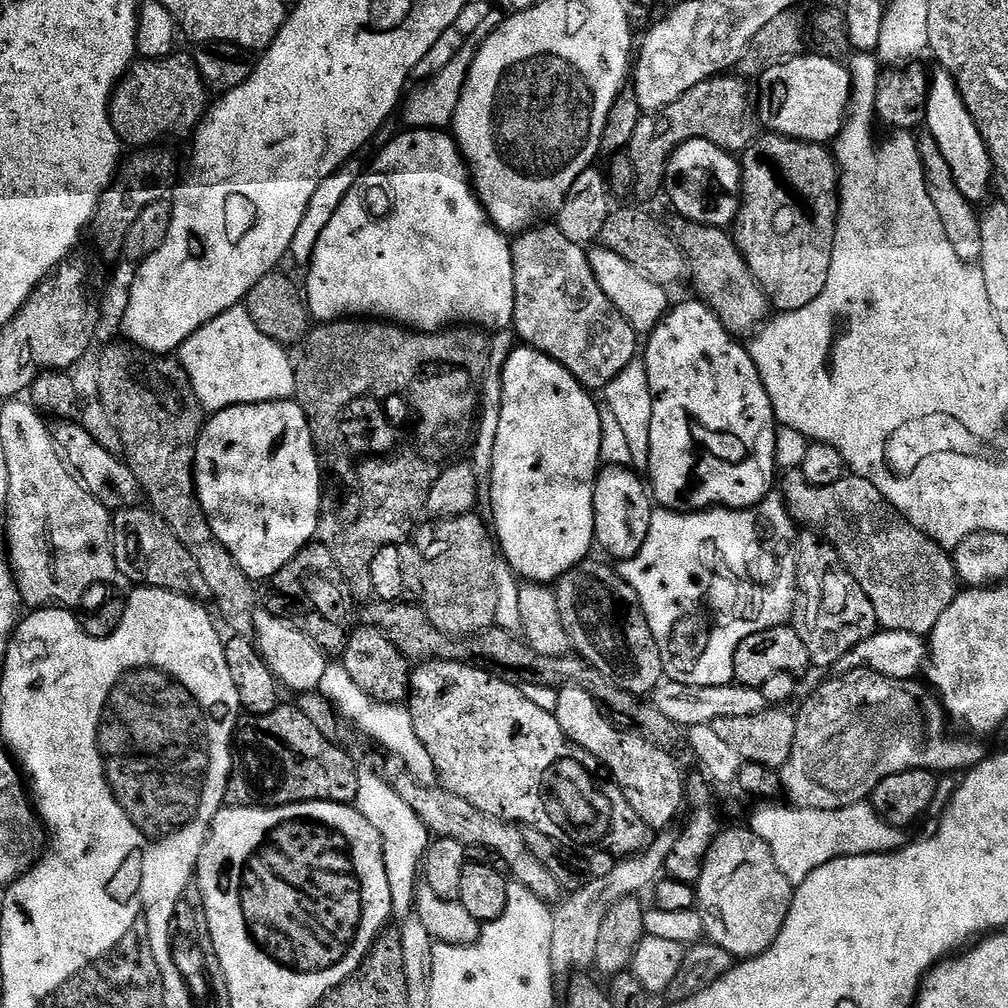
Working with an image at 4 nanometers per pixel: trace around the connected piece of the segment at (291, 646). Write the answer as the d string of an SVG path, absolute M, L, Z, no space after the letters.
M267 606L257 607L254 614L254 643L260 651L260 657L270 666L277 681L285 689L295 694L312 694L322 682L322 674L326 674L330 663L323 648L318 647L308 635L296 627L291 619L270 614Z

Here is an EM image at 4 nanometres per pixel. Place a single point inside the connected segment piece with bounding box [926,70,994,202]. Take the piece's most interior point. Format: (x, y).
(947, 120)

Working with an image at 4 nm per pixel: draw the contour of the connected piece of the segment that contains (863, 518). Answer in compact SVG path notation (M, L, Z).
M798 470L783 473L782 499L793 521L818 532L836 548L837 557L874 606L876 623L884 630L906 630L927 637L958 595L956 563L949 549L912 527L866 478L845 475L834 486L814 486Z

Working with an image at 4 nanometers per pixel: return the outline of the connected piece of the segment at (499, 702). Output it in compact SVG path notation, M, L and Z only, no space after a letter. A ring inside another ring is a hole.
M425 660L417 663L411 669L406 707L408 713L412 715L414 734L418 734L418 739L422 741L422 746L426 746L426 751L429 752L430 759L434 762L434 776L435 779L440 779L437 780L439 787L445 788L450 794L458 794L458 798L466 798L466 802L470 802L470 806L478 806L478 810L482 810L482 814L498 816L510 824L538 830L542 834L554 838L554 842L558 842L564 848L573 850L588 848L589 853L605 852L617 858L635 856L643 852L650 840L650 829L646 826L646 822L642 822L642 818L638 818L638 814L634 814L630 802L626 802L624 791L616 785L615 780L608 775L599 760L594 759L586 750L582 750L582 746L578 746L574 742L570 742L570 738L566 738L562 726L558 726L555 715L549 709L547 712L542 705L535 704L523 691L527 692L523 687L498 678L489 672L487 667L477 666L473 663L463 664L460 660Z

